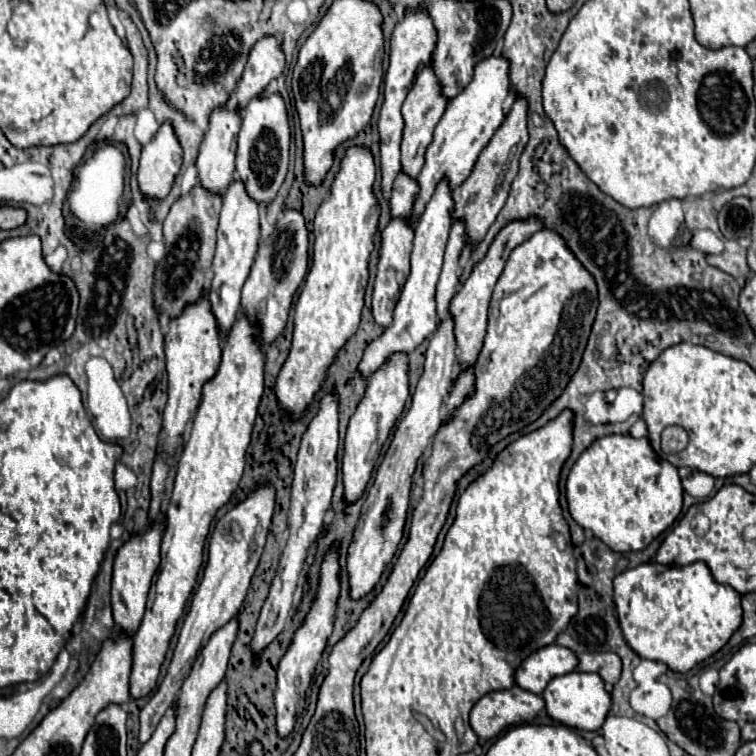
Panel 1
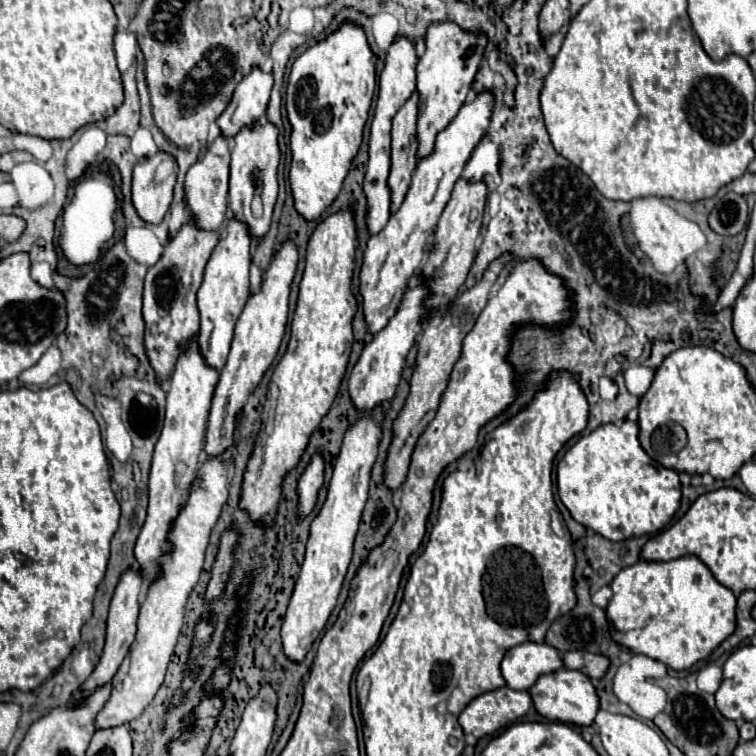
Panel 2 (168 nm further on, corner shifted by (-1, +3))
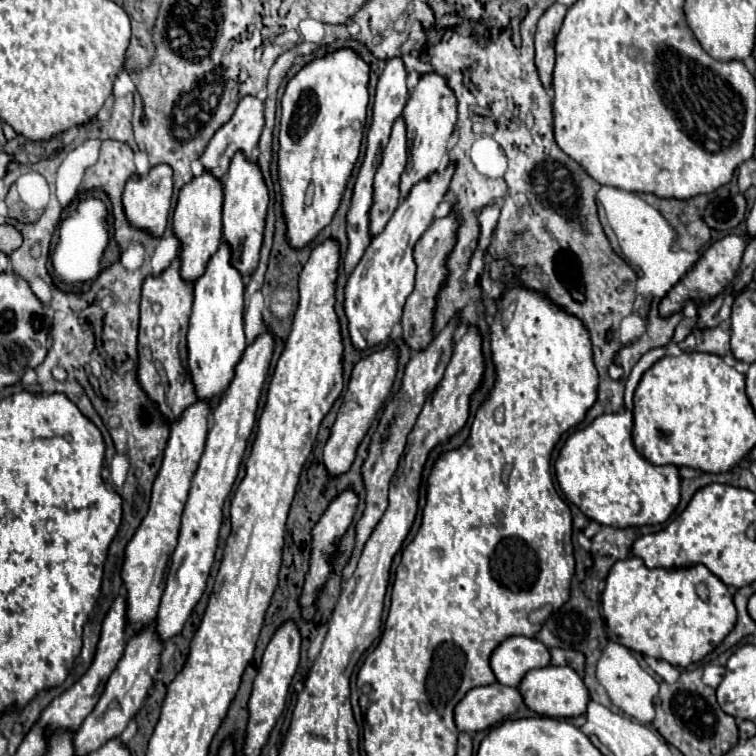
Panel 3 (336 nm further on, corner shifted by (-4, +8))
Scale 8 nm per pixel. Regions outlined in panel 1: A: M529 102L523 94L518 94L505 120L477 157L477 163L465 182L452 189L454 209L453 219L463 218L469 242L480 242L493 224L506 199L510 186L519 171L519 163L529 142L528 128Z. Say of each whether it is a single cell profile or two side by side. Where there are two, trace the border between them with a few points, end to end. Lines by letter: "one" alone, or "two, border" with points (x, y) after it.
A: one

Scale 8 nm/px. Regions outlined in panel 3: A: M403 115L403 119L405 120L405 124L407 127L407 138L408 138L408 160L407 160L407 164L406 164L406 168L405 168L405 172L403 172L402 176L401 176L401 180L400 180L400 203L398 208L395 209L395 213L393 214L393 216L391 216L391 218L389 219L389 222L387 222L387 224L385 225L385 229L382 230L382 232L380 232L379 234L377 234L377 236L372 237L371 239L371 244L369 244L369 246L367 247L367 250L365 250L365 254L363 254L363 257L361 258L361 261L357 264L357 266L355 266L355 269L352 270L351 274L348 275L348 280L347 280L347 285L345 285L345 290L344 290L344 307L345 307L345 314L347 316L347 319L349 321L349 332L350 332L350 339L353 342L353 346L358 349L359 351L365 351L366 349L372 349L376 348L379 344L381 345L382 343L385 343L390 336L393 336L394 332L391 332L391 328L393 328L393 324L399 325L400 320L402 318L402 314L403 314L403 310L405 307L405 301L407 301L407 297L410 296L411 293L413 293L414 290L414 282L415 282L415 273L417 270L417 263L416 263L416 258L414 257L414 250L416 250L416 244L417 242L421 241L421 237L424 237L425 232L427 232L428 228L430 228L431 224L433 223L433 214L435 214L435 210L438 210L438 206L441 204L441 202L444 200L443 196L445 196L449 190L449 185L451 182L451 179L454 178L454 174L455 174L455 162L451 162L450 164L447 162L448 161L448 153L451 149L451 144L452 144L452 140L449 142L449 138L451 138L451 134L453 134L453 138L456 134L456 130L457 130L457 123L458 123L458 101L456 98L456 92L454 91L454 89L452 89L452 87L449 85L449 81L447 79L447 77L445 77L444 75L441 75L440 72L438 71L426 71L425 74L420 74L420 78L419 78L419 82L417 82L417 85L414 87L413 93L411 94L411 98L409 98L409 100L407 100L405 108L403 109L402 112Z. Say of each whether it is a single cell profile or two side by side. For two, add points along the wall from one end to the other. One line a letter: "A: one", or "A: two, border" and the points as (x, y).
A: two, border (446, 161), (439, 169), (432, 171), (417, 181), (401, 200)

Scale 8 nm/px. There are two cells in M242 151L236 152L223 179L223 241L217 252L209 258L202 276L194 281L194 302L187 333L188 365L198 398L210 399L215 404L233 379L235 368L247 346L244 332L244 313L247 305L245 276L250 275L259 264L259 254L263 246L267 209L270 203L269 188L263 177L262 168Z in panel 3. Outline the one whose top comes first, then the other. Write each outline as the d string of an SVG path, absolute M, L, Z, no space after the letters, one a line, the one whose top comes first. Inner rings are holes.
M242 151L236 152L223 179L223 241L233 249L233 265L244 276L250 275L259 264L259 254L263 246L267 209L270 203L269 188L263 177L262 168Z
M222 241L217 252L209 258L202 276L194 281L194 302L187 333L188 365L198 398L210 399L215 404L233 379L235 368L247 346L244 332L244 313L247 305L245 276L233 265L233 249Z

